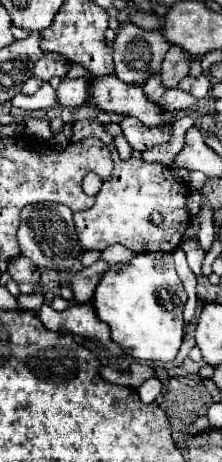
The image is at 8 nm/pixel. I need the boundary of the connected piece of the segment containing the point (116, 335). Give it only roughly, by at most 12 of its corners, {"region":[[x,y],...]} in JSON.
{"region":[[171,252],[111,266],[93,296],[111,340],[171,362],[187,294]]}

